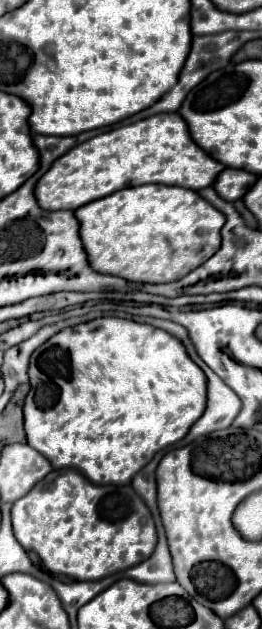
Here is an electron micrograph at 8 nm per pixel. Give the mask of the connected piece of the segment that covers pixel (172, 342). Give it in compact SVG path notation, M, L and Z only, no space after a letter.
M117 317L93 319L89 323L81 323L77 327L63 329L61 333L51 337L45 345L41 345L33 353L31 363L29 363L29 377L31 377L31 391L29 391L25 407L23 407L27 443L33 449L37 449L43 457L47 457L49 463L53 465L53 469L65 469L65 467L77 469L91 483L97 483L97 485L127 485L127 483L131 483L135 473L139 469L143 469L153 459L153 455L157 451L181 441L187 435L187 431L191 429L193 421L197 421L197 417L201 417L201 413L205 411L205 373L201 373L201 369L189 359L185 347L179 343L179 339L175 339L173 335L169 335L163 329L155 329L151 325L143 325L143 323L135 323L135 321L127 321L127 319L117 319Z

